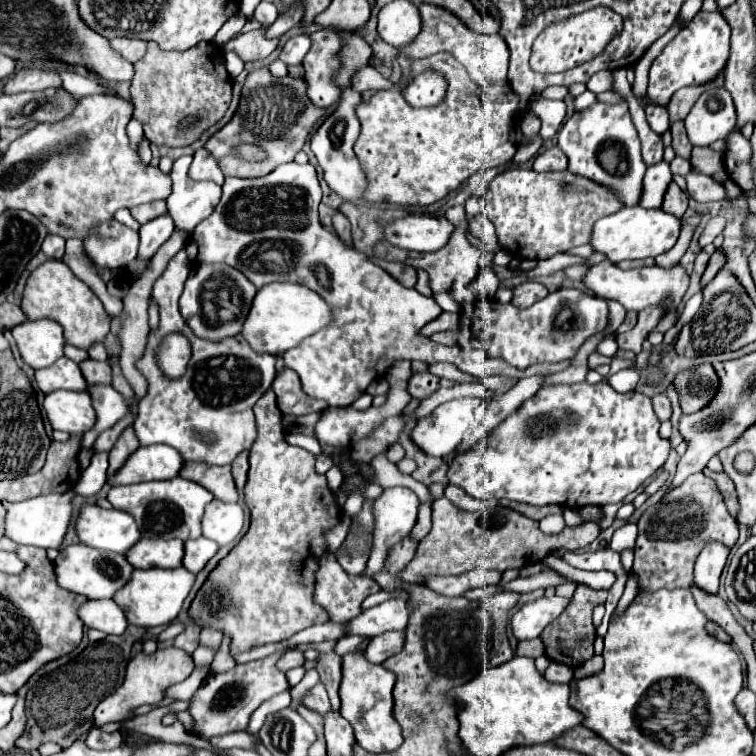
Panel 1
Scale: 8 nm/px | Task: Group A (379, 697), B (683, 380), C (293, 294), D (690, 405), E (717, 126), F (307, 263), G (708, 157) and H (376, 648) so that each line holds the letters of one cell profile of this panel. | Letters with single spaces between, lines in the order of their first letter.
A
B D
C
E
F
G
H

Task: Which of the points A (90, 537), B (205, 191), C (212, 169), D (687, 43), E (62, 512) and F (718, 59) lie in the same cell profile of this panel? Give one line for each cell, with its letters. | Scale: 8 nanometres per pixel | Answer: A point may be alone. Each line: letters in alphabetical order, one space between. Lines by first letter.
A
B
C
D F
E

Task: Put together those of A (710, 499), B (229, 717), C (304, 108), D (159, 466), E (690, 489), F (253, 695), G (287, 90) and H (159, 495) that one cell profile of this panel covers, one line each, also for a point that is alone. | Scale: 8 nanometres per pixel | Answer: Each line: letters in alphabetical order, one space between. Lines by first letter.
A E
B F
C G
D
H

